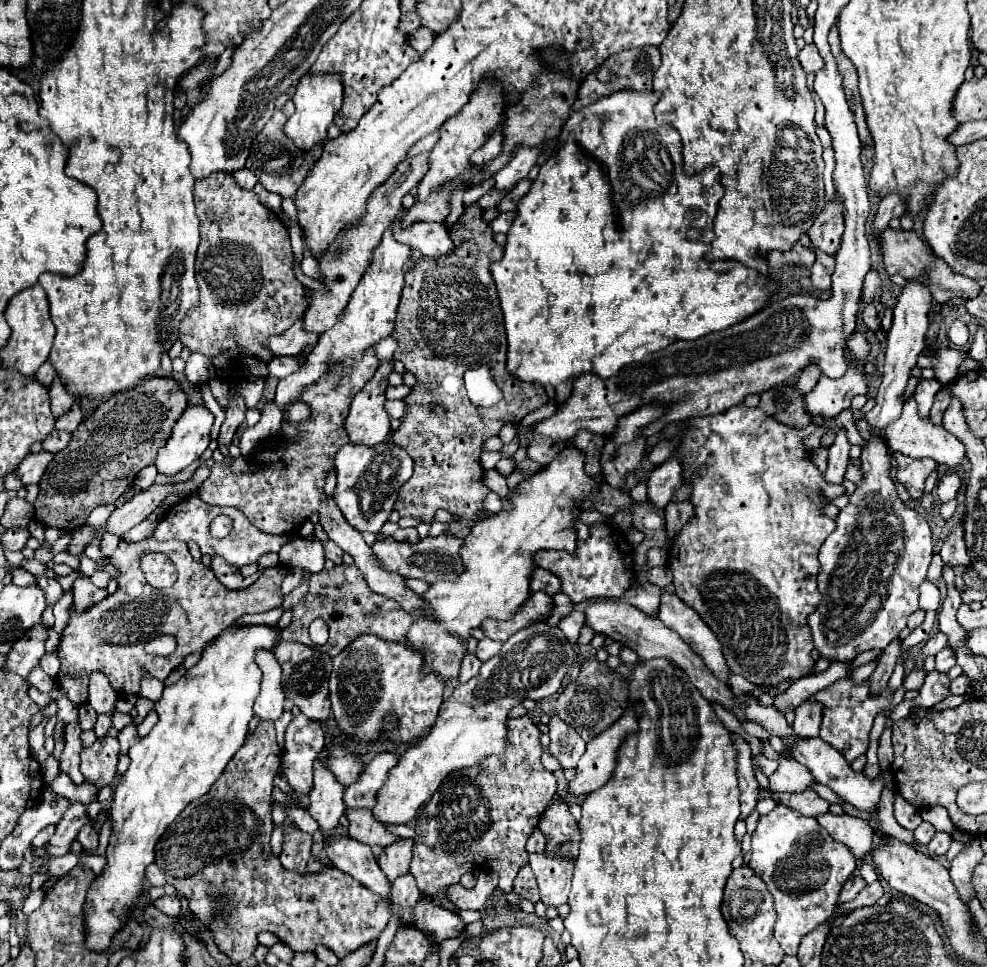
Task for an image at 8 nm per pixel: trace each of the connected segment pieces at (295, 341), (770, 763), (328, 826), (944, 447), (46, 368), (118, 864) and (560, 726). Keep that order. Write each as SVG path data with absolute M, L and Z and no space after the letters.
M296 321L290 329L286 329L282 335L268 339L268 349L276 355L302 355L304 349L312 349L318 341L318 335L312 331L306 331L304 321Z
M760 741L760 745L762 745L762 749L760 749L760 753L754 757L754 763L760 767L760 771L764 773L764 775L772 775L776 769L778 769L778 761L774 761L774 759L768 759L766 755L764 755L764 747L765 742Z
M320 759L314 761L314 787L310 791L310 805L308 813L318 823L318 829L322 835L332 835L332 831L338 827L338 819L342 817L346 805L342 801L344 789L340 783L320 765Z
M914 393L911 395L910 399L906 401L904 405L904 413L900 415L898 421L894 421L892 425L884 427L882 431L882 437L886 439L890 451L900 451L908 457L914 457L914 459L922 459L922 457L930 457L934 459L936 463L940 465L946 465L946 467L960 467L968 455L966 455L966 445L954 437L952 433L948 433L942 425L934 425L930 423L930 419L920 419L918 415L918 409L916 409L916 401L914 401Z
M46 361L46 363L38 369L38 373L36 373L36 381L38 381L40 385L44 385L46 389L50 389L52 379L54 379L54 371L52 371L52 367L50 367L48 361Z
M244 625L236 629L222 631L214 641L210 641L200 661L190 667L174 685L164 689L160 701L156 701L154 711L158 713L158 723L152 731L130 747L130 767L122 775L116 785L114 801L110 803L110 819L112 819L112 837L106 849L106 869L96 881L90 885L84 917L86 917L86 945L90 949L106 951L110 947L112 935L120 929L130 917L132 907L138 901L138 895L144 885L144 869L154 861L154 845L164 833L164 829L180 815L180 811L194 799L208 793L212 783L220 777L228 761L234 753L244 745L248 723L254 717L252 705L260 691L262 671L254 661L254 655L260 649L272 651L278 641L278 625Z
M552 717L548 727L550 727L550 733L548 733L550 735L550 747L548 747L550 755L554 755L560 761L562 769L576 767L578 759L586 751L584 739L558 717Z

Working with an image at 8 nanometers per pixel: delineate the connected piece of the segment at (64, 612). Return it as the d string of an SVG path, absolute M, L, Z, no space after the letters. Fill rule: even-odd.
M66 589L61 599L52 607L55 618L54 629L59 635L62 634L64 627L66 627L66 623L68 623L68 607L70 607L72 601L74 601L72 589Z

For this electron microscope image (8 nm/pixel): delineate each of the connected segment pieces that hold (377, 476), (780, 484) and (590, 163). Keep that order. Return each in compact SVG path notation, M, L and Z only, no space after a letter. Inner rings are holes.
M384 441L376 447L348 443L336 453L334 465L338 475L334 491L336 505L354 529L378 533L394 509L398 489L412 477L412 457L392 441ZM394 449L398 449L398 453L394 453Z
M740 405L740 409L730 409L728 413L720 413L720 417L696 417L690 421L694 429L684 433L680 447L674 451L676 457L682 459L684 465L684 477L694 479L692 481L692 497L690 501L694 503L694 517L680 529L680 533L672 539L672 545L668 549L668 567L672 569L674 575L674 585L676 585L676 595L692 607L704 623L716 633L718 641L724 647L724 657L728 667L736 673L746 677L752 683L758 685L776 685L784 679L798 679L802 675L808 675L810 669L814 667L814 659L810 657L814 645L812 645L812 633L806 623L806 617L816 609L820 603L820 593L816 589L816 575L818 575L818 551L824 543L824 539L836 529L834 519L820 515L820 507L824 505L818 499L818 489L824 491L826 497L838 497L844 493L842 485L828 485L824 481L824 475L814 467L810 453L802 449L802 437L814 431L816 425L808 425L806 429L788 429L786 425L780 425L778 421L772 421L760 407L758 409L746 409Z
M620 91L620 93L614 93L610 97L604 97L600 101L596 101L596 105L588 105L584 109L580 109L578 113L574 113L562 131L566 131L562 135L562 141L560 141L560 147L558 151L540 167L540 173L538 177L534 179L532 183L532 189L518 201L516 209L518 209L518 217L512 225L512 229L508 231L508 241L506 241L506 247L504 247L504 257L498 261L498 263L492 263L492 277L496 281L496 287L498 287L498 299L500 299L500 305L502 305L502 313L504 313L504 327L506 327L506 339L508 339L508 359L506 359L506 371L508 375L520 379L520 381L528 381L528 383L536 383L536 385L542 385L542 387L558 387L560 383L566 383L570 379L576 379L580 377L582 373L596 373L600 379L608 379L612 375L616 375L620 369L624 369L626 365L634 363L634 361L640 361L644 355L648 353L654 353L654 351L660 351L664 347L668 347L670 343L678 341L678 339L698 339L702 335L708 335L712 331L720 331L720 329L726 329L734 323L740 323L744 321L746 317L750 317L752 313L760 311L766 303L766 299L772 295L774 291L774 285L770 283L770 277L760 277L754 269L748 269L736 261L718 261L718 263L704 263L702 257L704 253L708 251L710 247L710 241L712 241L712 223L714 223L714 215L716 215L716 209L718 209L718 201L722 197L722 185L720 185L720 173L716 167L708 167L704 171L700 171L700 177L688 177L684 175L684 169L682 169L682 141L680 141L680 135L676 133L676 129L672 129L670 125L656 125L656 119L654 119L654 105L656 105L658 97L656 93L636 93L636 91Z

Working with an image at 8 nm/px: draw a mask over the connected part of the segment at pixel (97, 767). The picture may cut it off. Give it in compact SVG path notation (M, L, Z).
M112 737L96 739L94 745L82 751L80 771L84 779L96 787L106 787L116 775L116 761L120 755L120 745Z

